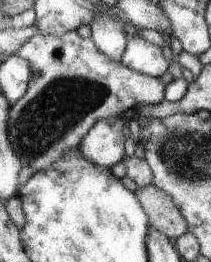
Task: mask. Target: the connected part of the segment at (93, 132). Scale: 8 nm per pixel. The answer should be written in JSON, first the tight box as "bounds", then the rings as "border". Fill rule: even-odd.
{"bounds":[78,116,128,169],"border":[[[124,116],[101,119],[87,131],[78,148],[87,161],[111,169],[125,157],[128,133],[124,127],[128,125]]]}

